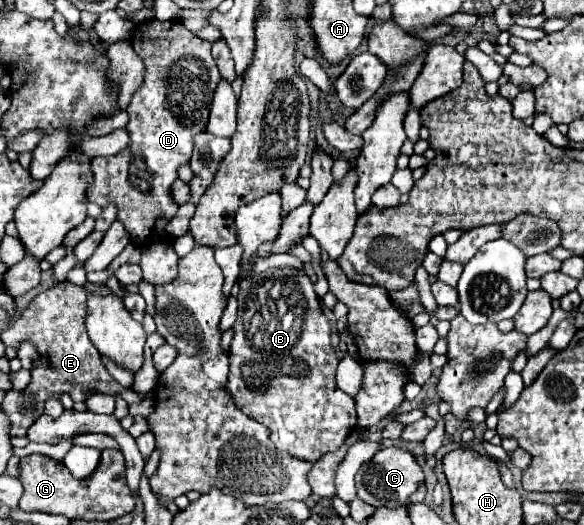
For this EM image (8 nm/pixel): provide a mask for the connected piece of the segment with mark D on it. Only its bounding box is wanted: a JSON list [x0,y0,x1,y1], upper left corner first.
[88,20,220,248]

